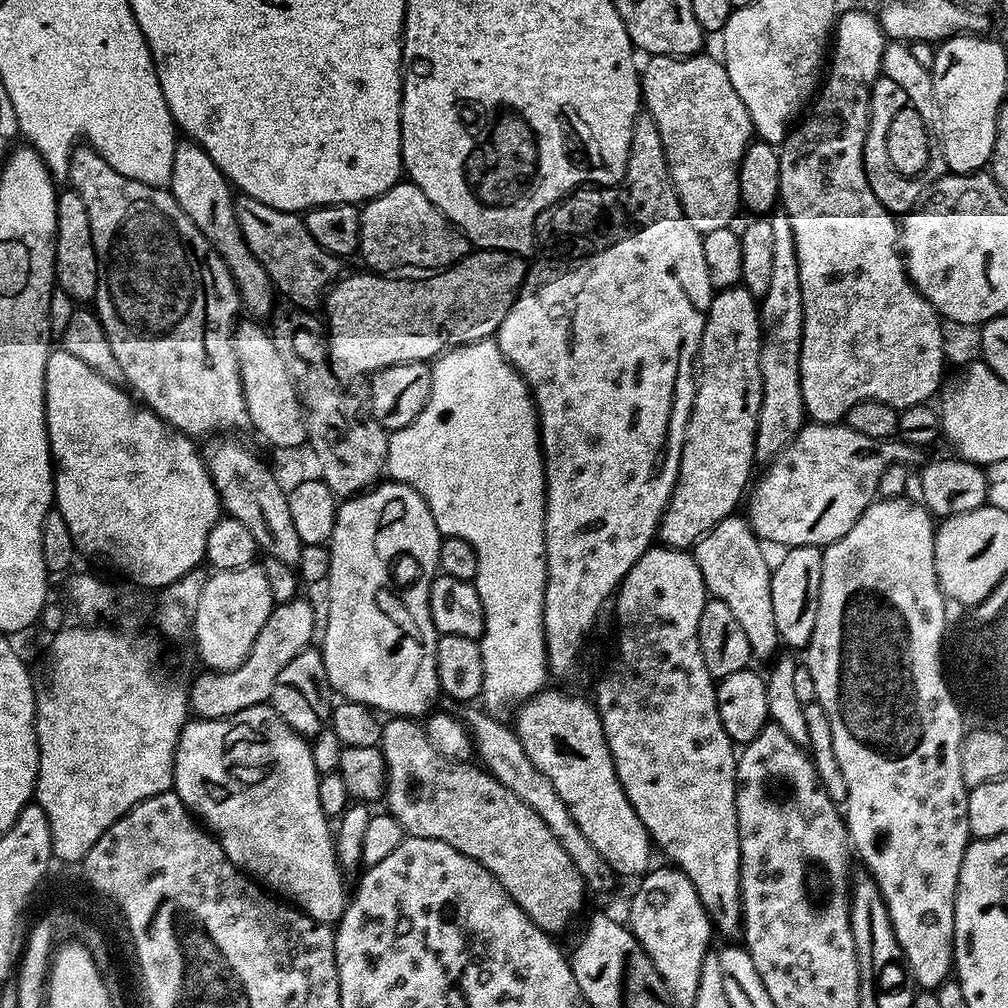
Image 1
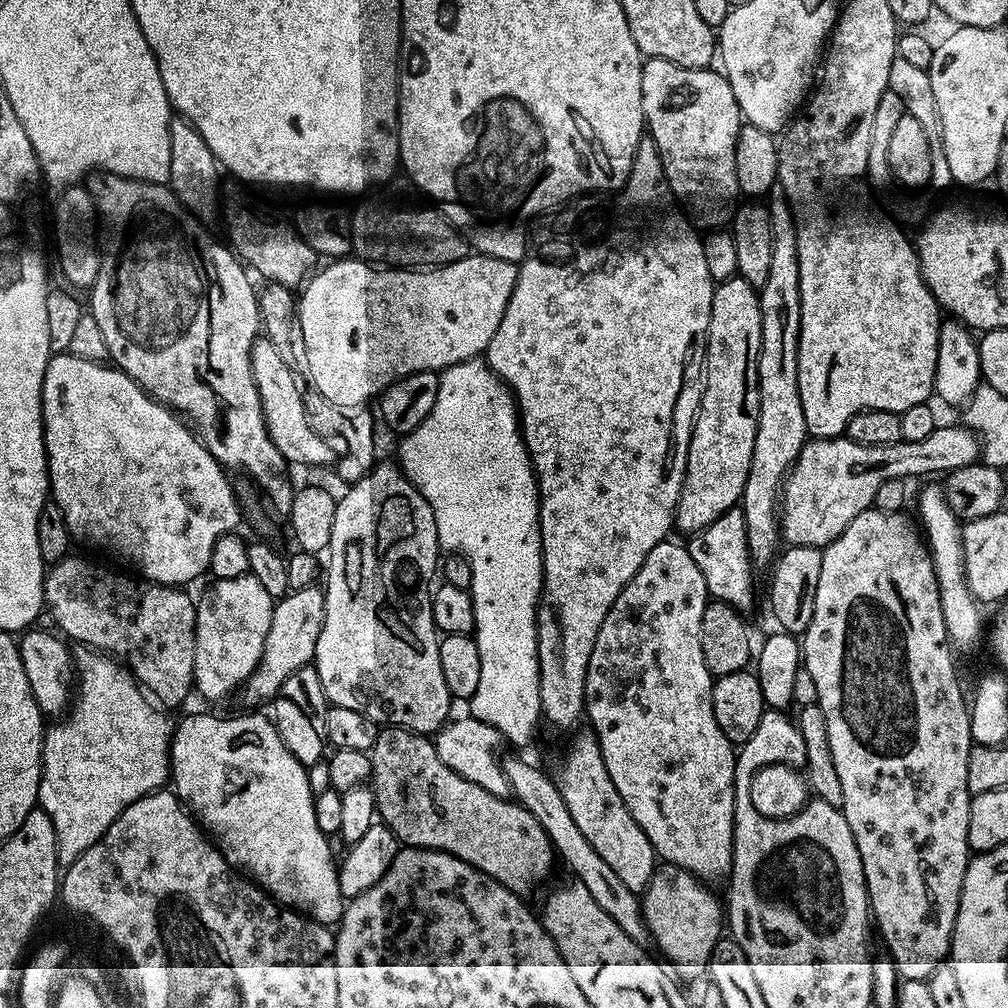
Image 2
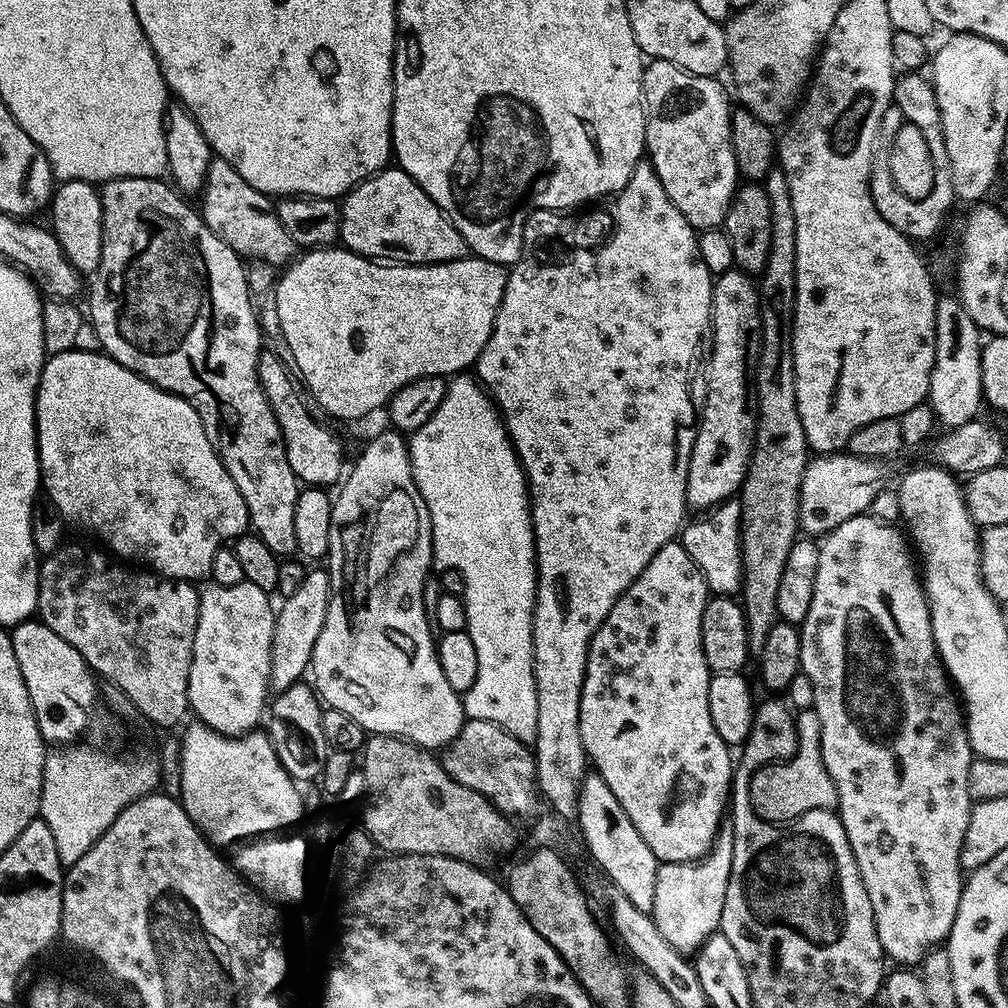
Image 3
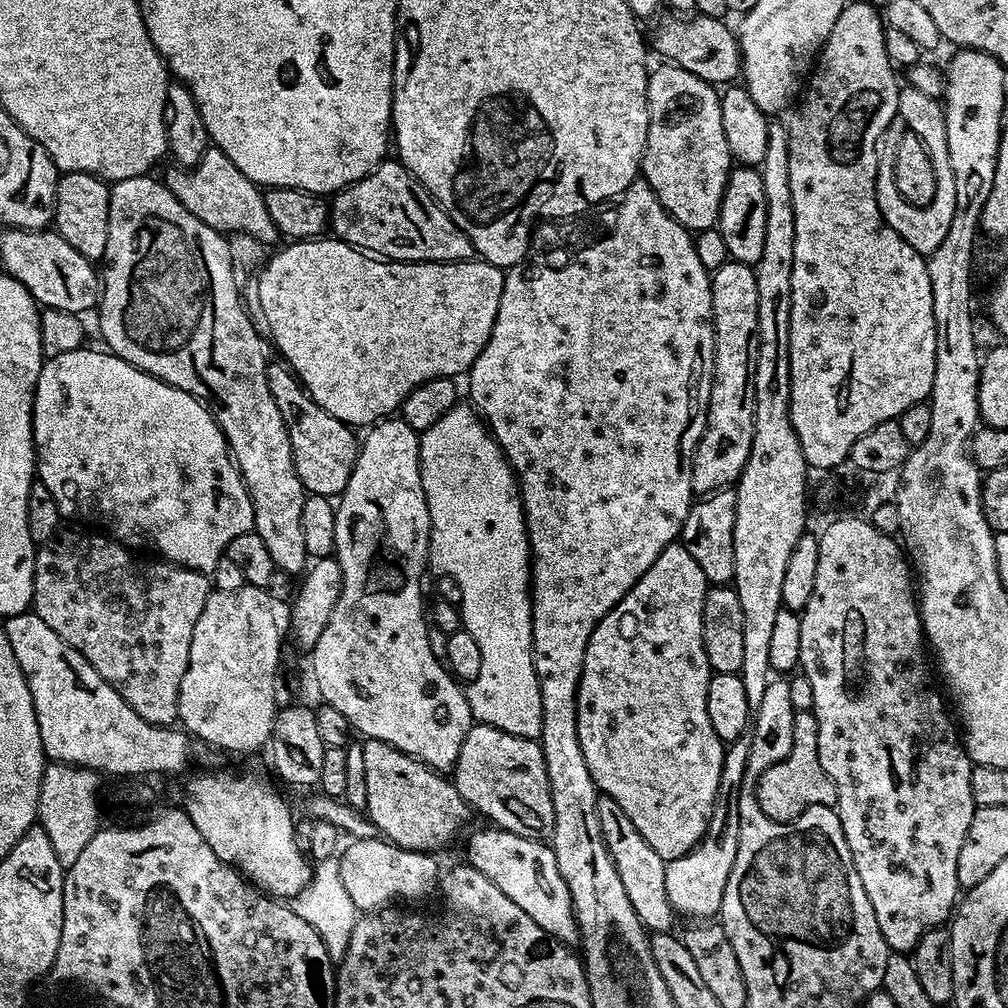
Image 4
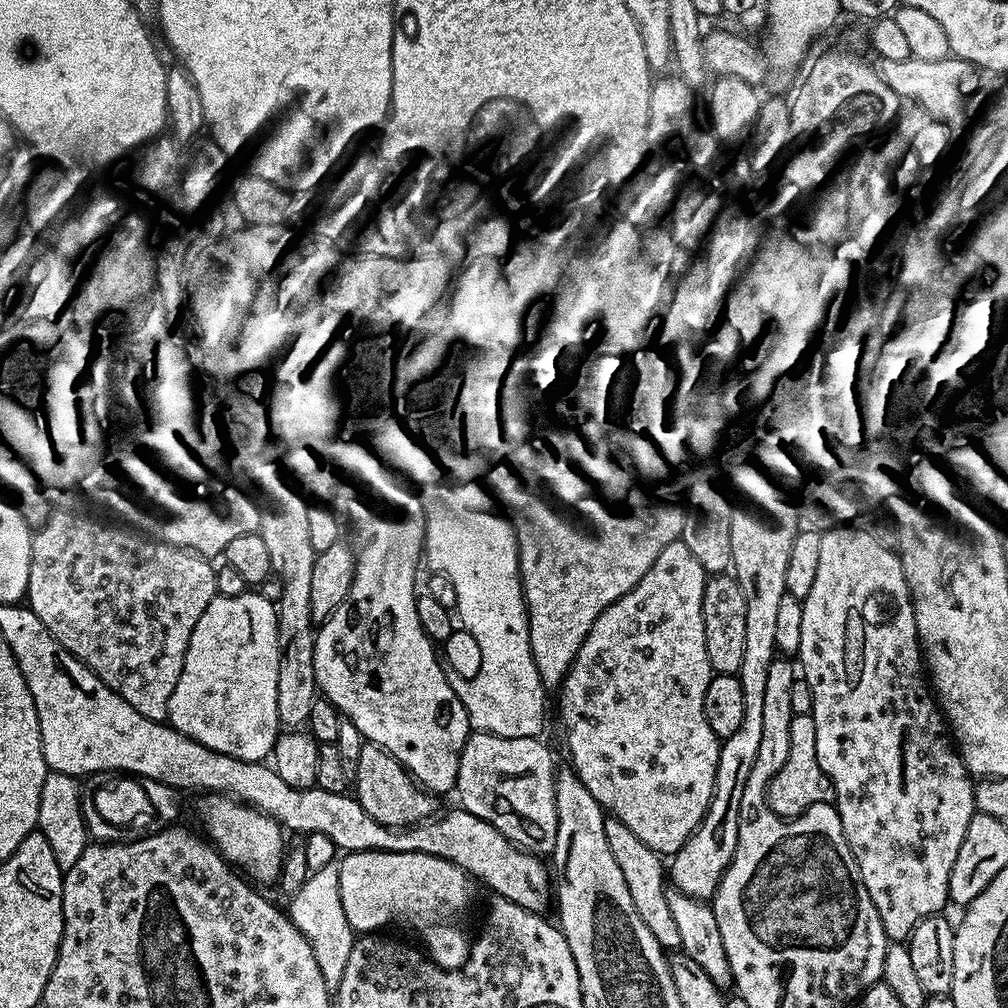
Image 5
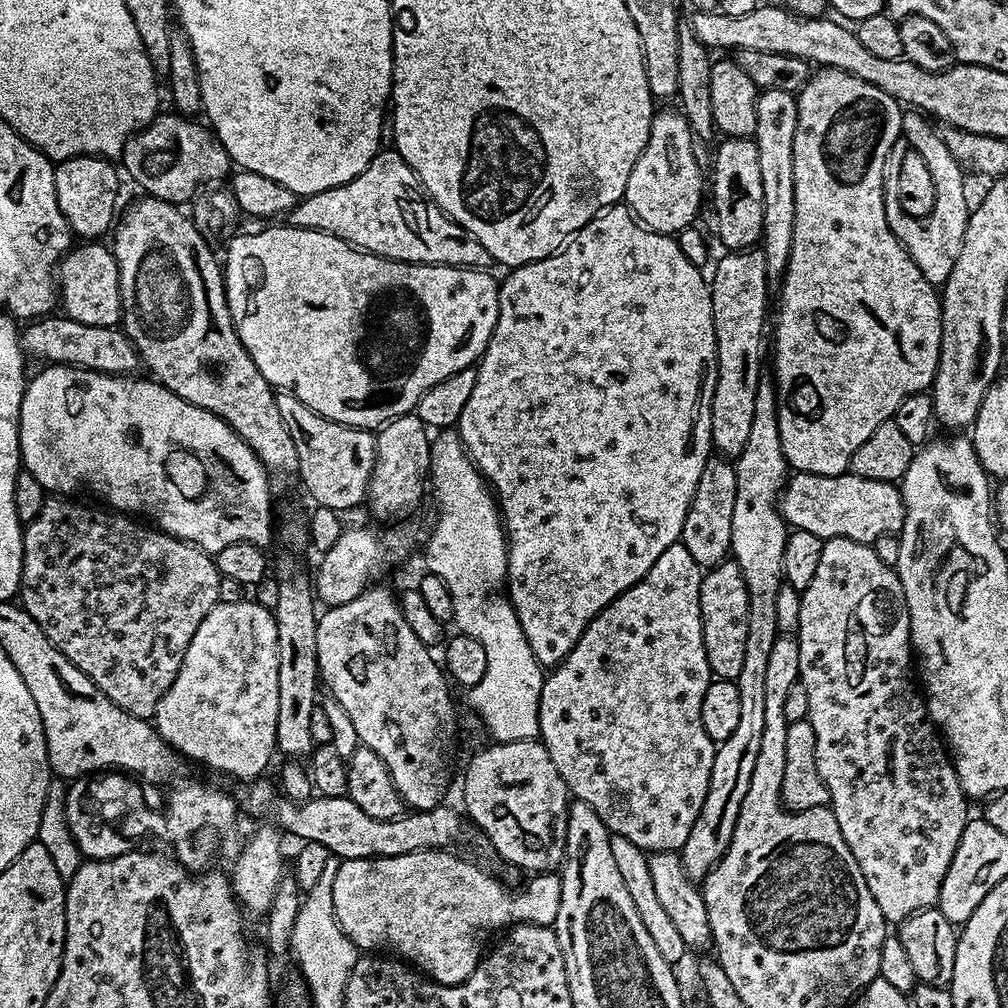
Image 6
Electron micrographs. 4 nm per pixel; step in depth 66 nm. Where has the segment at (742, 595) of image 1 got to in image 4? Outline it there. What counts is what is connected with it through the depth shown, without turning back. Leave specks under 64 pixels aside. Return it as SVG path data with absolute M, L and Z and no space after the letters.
M731 487L721 488L720 491L697 499L691 510L686 514L686 522L682 526L678 540L684 549L702 566L702 574L708 579L709 585L728 586L733 583L734 574L734 518L736 517L736 494Z

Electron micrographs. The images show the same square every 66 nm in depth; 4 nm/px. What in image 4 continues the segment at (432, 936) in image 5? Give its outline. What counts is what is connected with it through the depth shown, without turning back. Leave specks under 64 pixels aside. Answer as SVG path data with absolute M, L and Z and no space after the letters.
M356 838L339 853L342 883L354 906L361 913L377 911L393 902L408 902L424 896L438 884L433 857L426 852L411 852L383 838Z

